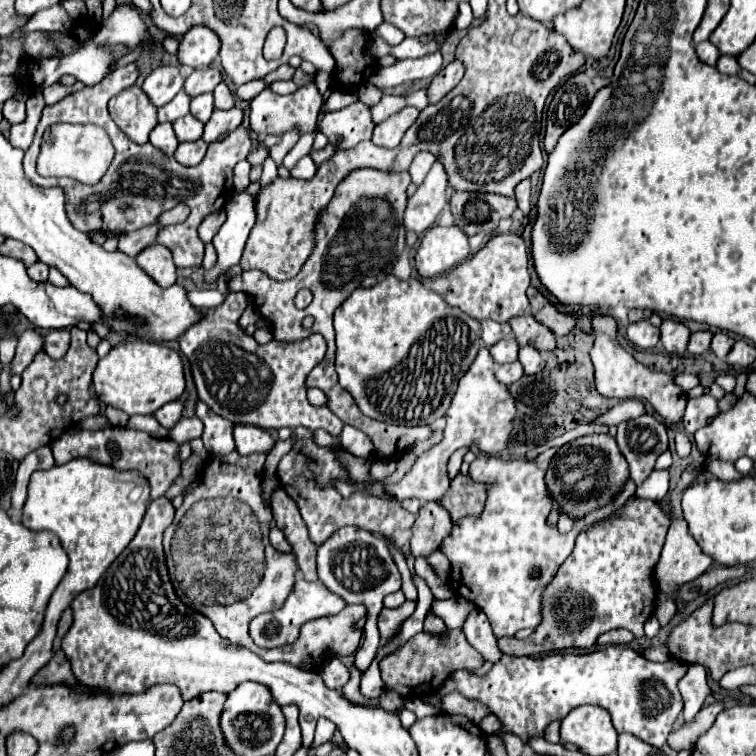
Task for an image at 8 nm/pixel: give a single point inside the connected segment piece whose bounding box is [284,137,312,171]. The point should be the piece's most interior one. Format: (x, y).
(304, 144)

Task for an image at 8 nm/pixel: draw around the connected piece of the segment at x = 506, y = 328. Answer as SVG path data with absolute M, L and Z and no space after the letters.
M482 321L482 341L486 347L496 345L500 339L504 339L506 335L510 335L510 325L508 323L496 323L496 321Z

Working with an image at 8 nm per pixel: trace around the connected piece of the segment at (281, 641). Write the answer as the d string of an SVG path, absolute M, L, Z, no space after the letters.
M298 579L296 585L294 585L294 589L292 589L292 593L286 599L286 603L278 611L262 613L260 617L256 617L250 623L250 637L254 639L254 643L258 643L258 647L266 647L266 649L282 647L282 645L288 645L288 643L292 643L292 641L298 639L300 627L306 621L328 617L328 615L336 615L344 607L346 607L346 601L342 597L334 595L332 591L328 591L324 585L320 585L320 581L308 583L304 579Z

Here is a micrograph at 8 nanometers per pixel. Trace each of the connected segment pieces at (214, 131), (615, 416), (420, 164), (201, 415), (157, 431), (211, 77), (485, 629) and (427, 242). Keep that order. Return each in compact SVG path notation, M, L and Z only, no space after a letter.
M232 107L228 111L214 109L210 121L204 127L202 139L206 143L214 143L216 139L222 139L228 133L232 133L240 123L242 123L242 109L238 109L238 107Z
M624 399L620 401L618 405L614 405L608 413L600 415L596 419L596 423L604 423L604 425L618 425L620 421L626 421L626 419L634 419L638 415L644 415L646 413L646 405L638 399Z
M420 151L420 153L414 157L414 161L412 161L410 169L408 169L410 175L412 175L412 183L420 185L420 183L424 181L424 177L428 175L428 171L430 171L430 167L432 167L434 161L436 161L436 157L434 157L432 153Z
M202 401L196 405L196 415L204 423L204 447L210 455L228 455L236 449L234 445L234 423L210 411Z
M134 415L128 419L126 423L128 429L138 429L138 431L146 431L152 437L168 437L168 429L164 429L154 415Z
M208 67L208 69L196 69L192 71L192 75L186 79L184 83L184 91L190 95L190 97L196 97L196 95L202 95L202 93L208 93L208 91L214 91L214 87L222 81L222 75L216 67Z
M472 611L462 627L468 643L480 653L484 655L486 661L498 661L502 657L498 645L496 645L496 637L492 633L490 621L482 611Z
M434 225L424 233L420 247L414 255L416 271L422 277L436 277L462 263L468 255L468 239L460 231L460 227Z

